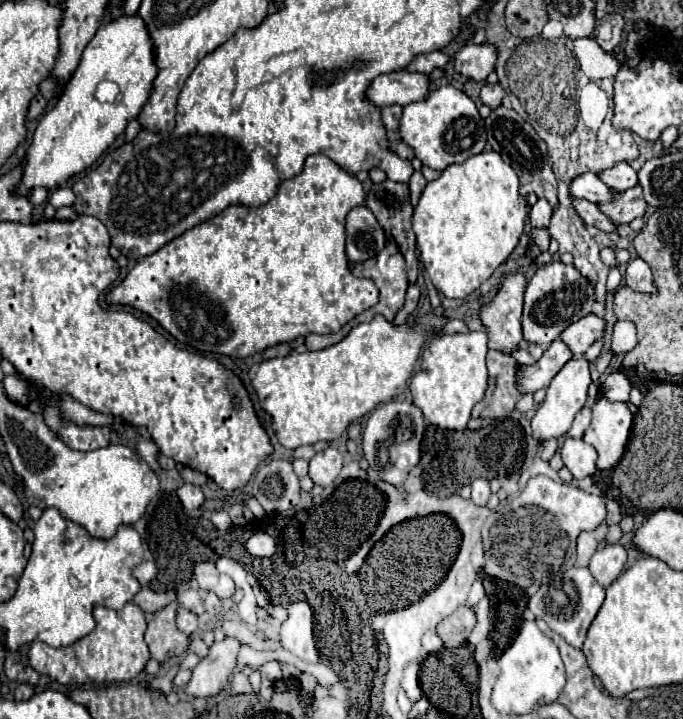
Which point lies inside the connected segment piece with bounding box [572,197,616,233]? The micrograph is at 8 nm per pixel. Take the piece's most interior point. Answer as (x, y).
(588, 211)

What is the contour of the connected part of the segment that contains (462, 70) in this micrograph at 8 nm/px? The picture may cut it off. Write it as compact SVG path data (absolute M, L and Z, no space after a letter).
M464 45L460 51L456 51L452 63L454 71L472 79L472 81L486 81L486 77L492 73L496 61L496 47L492 45Z

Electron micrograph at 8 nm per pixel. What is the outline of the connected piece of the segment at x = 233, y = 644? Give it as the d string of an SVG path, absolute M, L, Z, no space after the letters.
M226 637L220 643L210 647L210 655L204 657L192 671L188 685L182 689L186 697L208 699L224 691L230 675L236 669L240 643L232 637Z

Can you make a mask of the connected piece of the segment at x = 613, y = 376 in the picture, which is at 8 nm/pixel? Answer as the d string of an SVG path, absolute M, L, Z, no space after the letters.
M616 371L610 373L604 379L602 387L604 387L604 397L608 401L624 401L624 403L630 401L632 384L623 372Z

